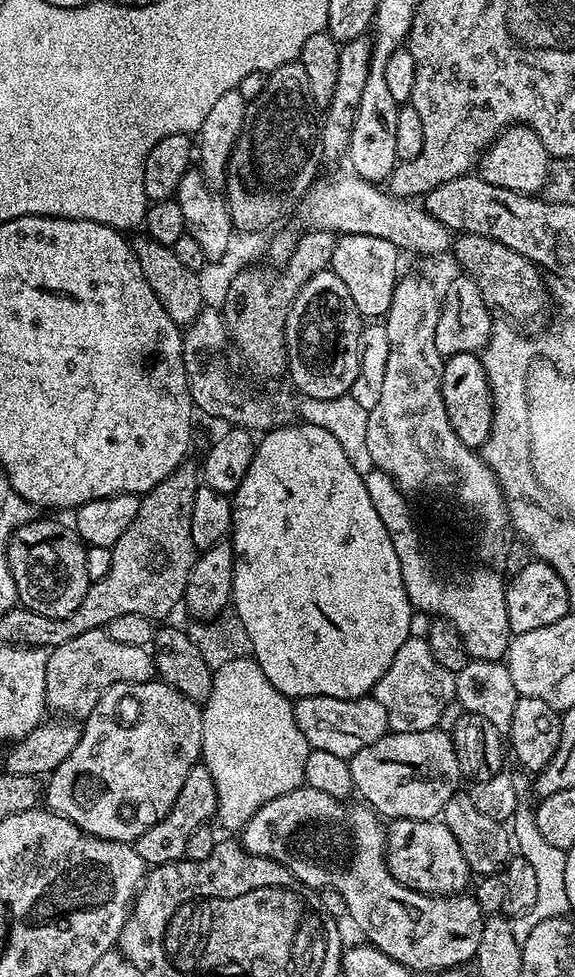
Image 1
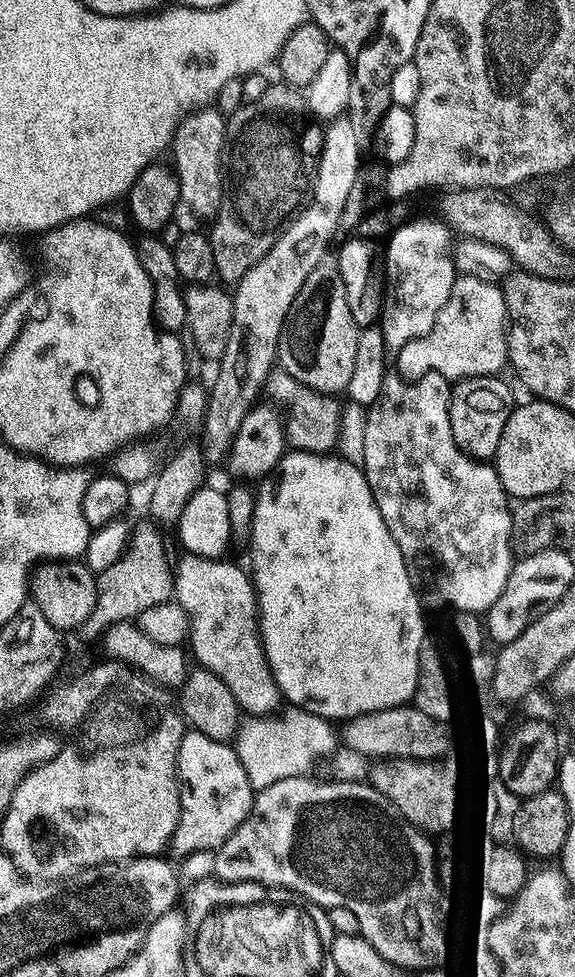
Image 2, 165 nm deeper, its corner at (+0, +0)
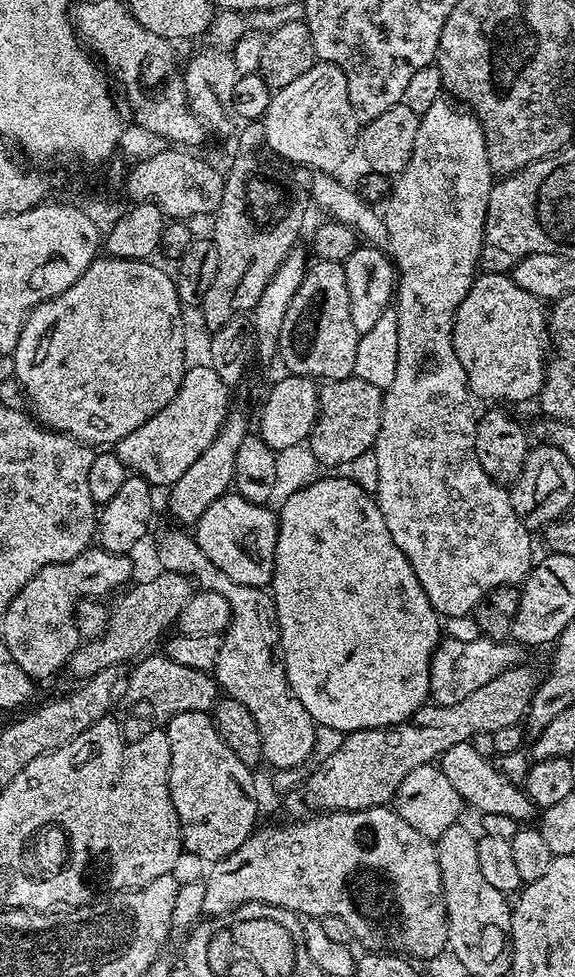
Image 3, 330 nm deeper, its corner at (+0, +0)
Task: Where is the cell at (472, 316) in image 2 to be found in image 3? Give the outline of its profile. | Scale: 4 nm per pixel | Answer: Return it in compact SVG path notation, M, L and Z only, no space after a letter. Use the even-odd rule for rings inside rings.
M503 272L477 275L452 317L450 348L456 351L455 363L466 374L471 395L492 400L488 402L539 397L549 344L545 305Z

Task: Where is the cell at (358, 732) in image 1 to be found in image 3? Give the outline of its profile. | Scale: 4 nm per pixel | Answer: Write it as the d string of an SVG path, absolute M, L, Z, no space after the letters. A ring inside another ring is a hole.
M469 743L451 746L438 759L440 771L446 774L450 786L458 790L461 801L472 808L477 808L480 814L506 814L506 818L514 818L518 822L528 822L534 816L534 805L530 797L525 794L523 787L511 775L499 772L492 765L493 761L487 756L478 754L474 746Z

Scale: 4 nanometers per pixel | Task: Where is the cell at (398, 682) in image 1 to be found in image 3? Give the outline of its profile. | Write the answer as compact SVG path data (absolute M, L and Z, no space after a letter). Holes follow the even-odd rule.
M449 638L441 639L437 649L428 662L428 691L433 705L451 706L469 697L474 690L490 682L513 665L519 665L522 658L521 645L515 642L497 642L481 638L467 644Z

